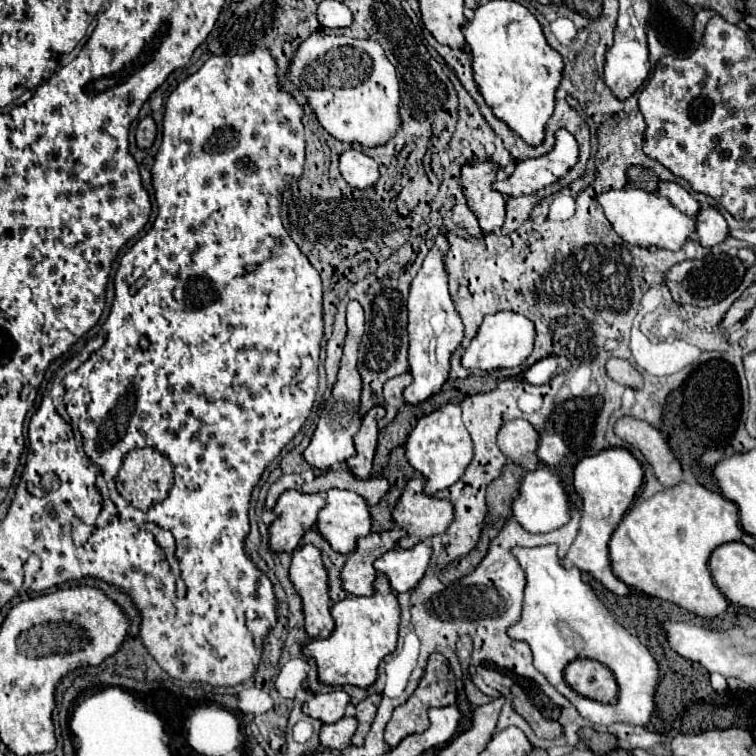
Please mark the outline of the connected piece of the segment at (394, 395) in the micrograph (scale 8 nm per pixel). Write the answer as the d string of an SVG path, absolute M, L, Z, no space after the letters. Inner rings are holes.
M406 372L406 374L400 374L396 378L390 378L384 384L384 408L386 408L386 416L384 416L386 422L384 424L388 424L396 416L398 408L404 404L402 392L410 382L412 382L412 376Z

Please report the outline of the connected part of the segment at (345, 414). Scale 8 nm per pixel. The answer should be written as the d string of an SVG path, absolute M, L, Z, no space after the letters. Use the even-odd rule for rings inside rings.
M350 300L346 306L346 324L348 324L348 332L344 338L344 354L340 360L340 370L338 370L338 378L336 384L332 386L332 394L326 400L320 420L316 424L316 430L312 434L312 440L308 444L308 448L304 450L304 458L312 468L318 470L326 470L330 468L334 462L342 462L348 460L350 456L356 454L354 450L354 442L352 436L358 432L360 428L360 374L356 372L356 360L358 360L358 346L364 334L364 312L362 306L356 300Z

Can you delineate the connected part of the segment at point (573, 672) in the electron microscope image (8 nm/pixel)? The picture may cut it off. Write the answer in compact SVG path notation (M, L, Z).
M576 658L568 664L564 676L568 686L586 698L604 704L614 704L618 700L618 684L614 674L596 660Z

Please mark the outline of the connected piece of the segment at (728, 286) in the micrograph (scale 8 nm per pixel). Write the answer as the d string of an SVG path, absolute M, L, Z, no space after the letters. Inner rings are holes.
M708 254L702 260L684 260L680 264L674 264L666 272L666 286L678 304L694 304L694 306L712 306L726 298L736 286L740 284L744 276L744 264L730 254ZM714 262L714 264L712 264Z

